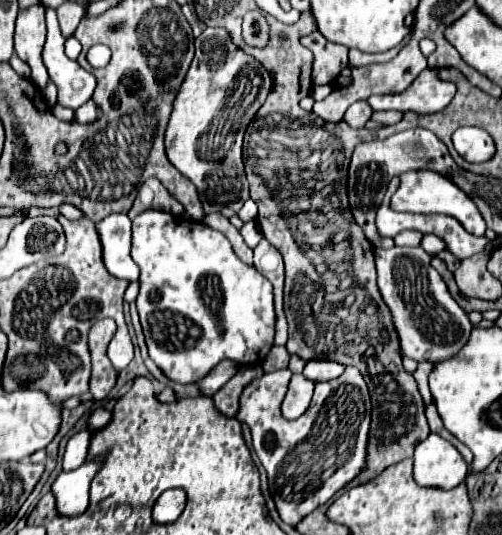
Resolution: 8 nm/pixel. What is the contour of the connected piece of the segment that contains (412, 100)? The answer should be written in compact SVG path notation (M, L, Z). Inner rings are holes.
M425 68L415 82L399 94L387 96L371 96L369 104L377 110L399 110L399 112L415 112L415 114L435 114L441 112L451 98L455 96L455 84L439 78L437 68Z

